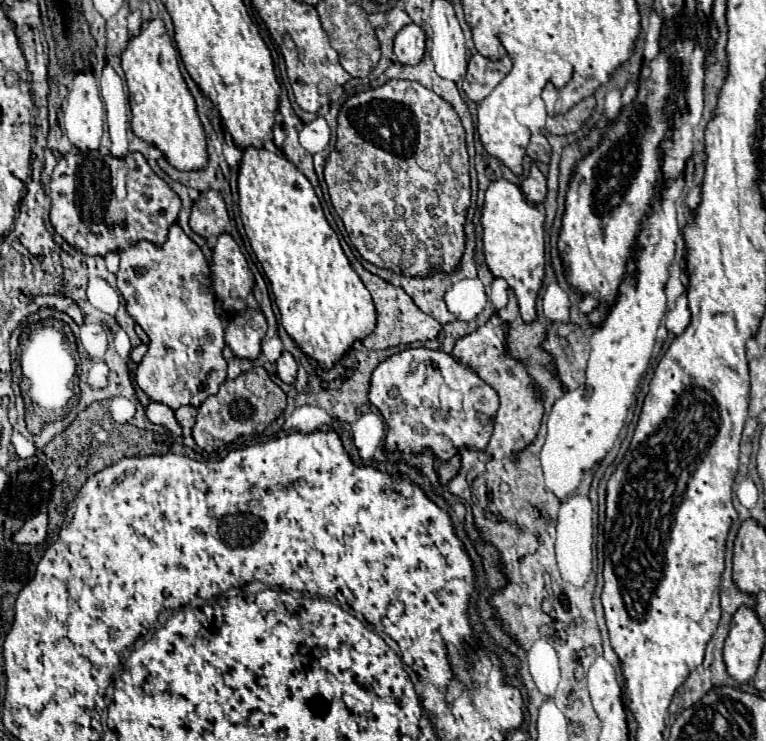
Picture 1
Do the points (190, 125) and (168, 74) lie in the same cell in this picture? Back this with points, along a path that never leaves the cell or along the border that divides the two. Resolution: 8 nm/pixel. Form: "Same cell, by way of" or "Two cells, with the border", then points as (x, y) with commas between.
Same cell, by way of (189, 115)

